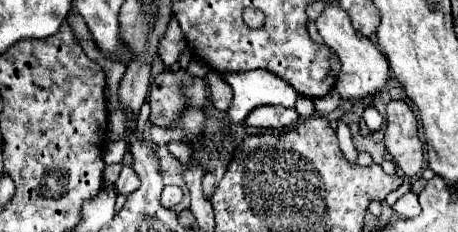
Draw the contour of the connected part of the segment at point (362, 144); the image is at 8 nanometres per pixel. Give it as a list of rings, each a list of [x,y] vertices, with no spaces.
[[[352,122],[348,124],[350,126],[350,132],[352,132],[352,140],[354,140],[354,146],[356,150],[364,150],[372,156],[372,160],[376,164],[382,164],[384,160],[392,158],[384,146],[384,128],[380,128],[378,132],[370,134],[370,136],[362,136],[360,134],[360,128],[358,128],[358,122]]]

